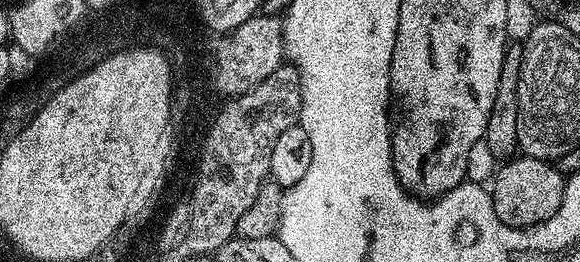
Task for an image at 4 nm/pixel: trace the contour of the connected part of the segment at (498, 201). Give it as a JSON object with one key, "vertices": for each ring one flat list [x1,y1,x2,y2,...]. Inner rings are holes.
{"vertices":[[516,155,495,173,493,187,490,189,493,210,497,218,505,222,505,226,528,228,534,224,543,224,557,214,561,206,564,183,564,173,554,163,532,156]]}

